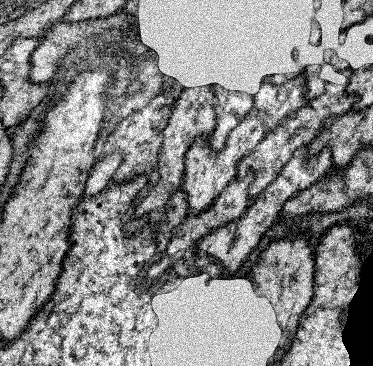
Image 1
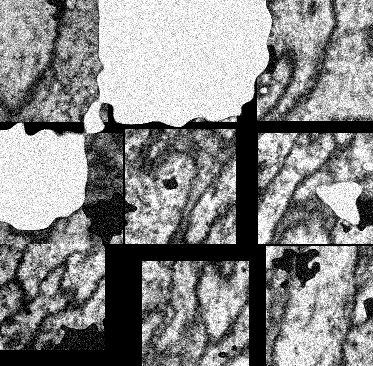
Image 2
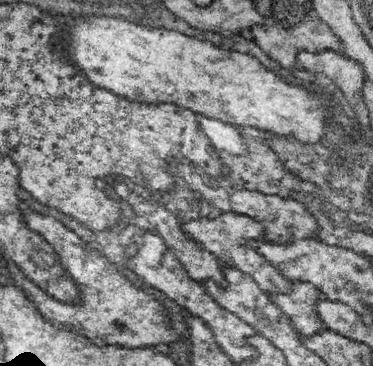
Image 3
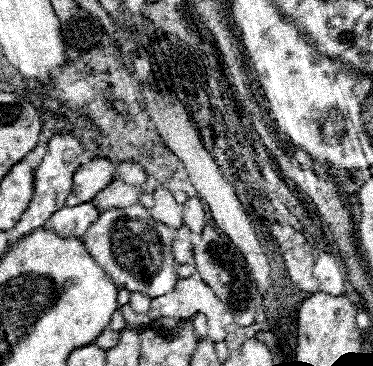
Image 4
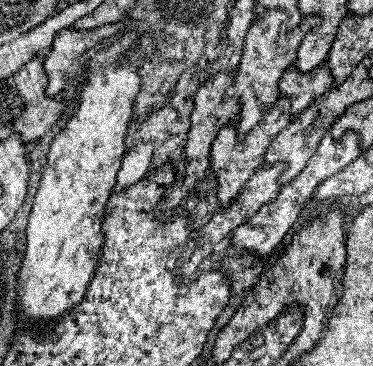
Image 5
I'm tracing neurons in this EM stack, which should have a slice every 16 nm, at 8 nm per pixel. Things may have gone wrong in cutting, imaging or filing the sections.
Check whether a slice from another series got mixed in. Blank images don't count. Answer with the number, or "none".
4

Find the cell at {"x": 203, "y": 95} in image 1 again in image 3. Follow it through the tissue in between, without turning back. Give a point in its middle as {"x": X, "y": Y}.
{"x": 283, "y": 220}

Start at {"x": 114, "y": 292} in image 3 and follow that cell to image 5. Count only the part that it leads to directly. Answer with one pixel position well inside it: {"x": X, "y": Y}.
{"x": 310, "y": 277}

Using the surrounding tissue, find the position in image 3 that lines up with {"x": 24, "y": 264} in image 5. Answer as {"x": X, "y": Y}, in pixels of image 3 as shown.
{"x": 128, "y": 26}

